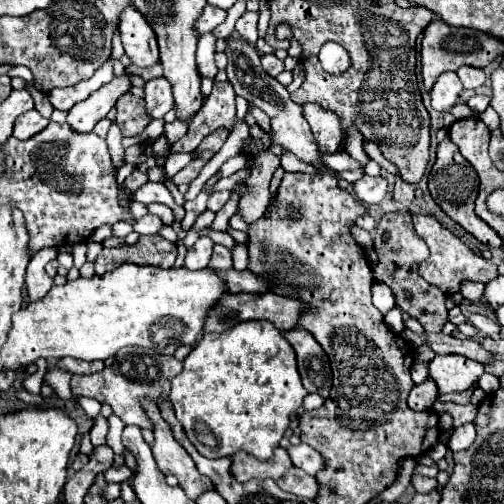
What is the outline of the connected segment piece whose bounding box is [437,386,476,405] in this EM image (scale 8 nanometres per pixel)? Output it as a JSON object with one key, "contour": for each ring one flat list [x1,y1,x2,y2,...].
{"contour":[[470,387,467,390,460,392,460,393,451,393,451,394,445,394,441,395,439,394,437,401,440,402,454,402,456,404,466,405,469,404,471,401,471,397,475,391,475,387]]}

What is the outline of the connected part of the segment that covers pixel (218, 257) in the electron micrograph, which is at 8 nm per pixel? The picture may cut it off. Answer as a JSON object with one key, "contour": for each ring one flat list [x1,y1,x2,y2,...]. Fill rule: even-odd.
{"contour":[[215,244,213,256,211,256,211,262,209,262,209,268,217,270,217,272,227,272,227,270,231,270,231,268,233,268,233,262,231,262,231,250,227,250,225,246]]}

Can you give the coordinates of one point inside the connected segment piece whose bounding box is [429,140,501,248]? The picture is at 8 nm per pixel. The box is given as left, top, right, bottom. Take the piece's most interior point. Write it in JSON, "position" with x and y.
{"position":[453,183]}

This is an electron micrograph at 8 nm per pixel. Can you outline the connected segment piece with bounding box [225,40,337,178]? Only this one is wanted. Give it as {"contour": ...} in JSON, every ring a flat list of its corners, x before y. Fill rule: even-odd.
{"contour":[[227,40,229,42,229,48,227,48,227,58,229,58,229,66,227,66,227,78,229,82,233,84,235,92,243,98,247,98,251,104,255,104,257,108,261,108,269,120,271,120,271,132,269,132,269,138,271,138,271,144,275,146,281,146,289,152,293,152,299,160,307,162,307,164,315,164,321,174,329,174,329,176,335,176,337,178,337,172,327,168,321,160,323,152,317,148,317,142,313,138,313,132,307,124,307,120,303,118,303,108,301,104,295,104,287,92,285,86,281,86,275,78,267,76,261,68,261,62,259,62,259,54,255,50,255,46,247,44,245,40]]}

